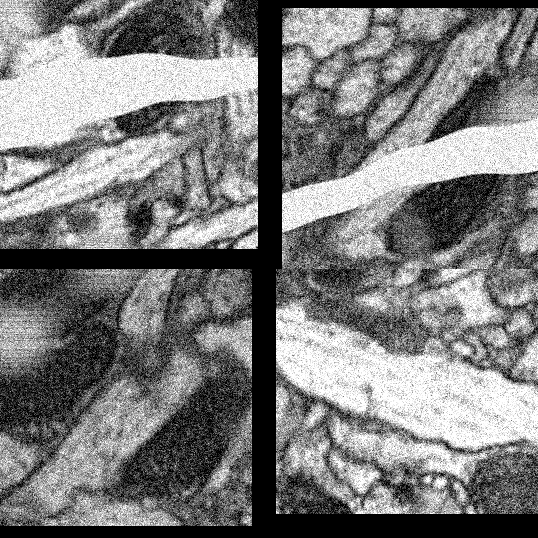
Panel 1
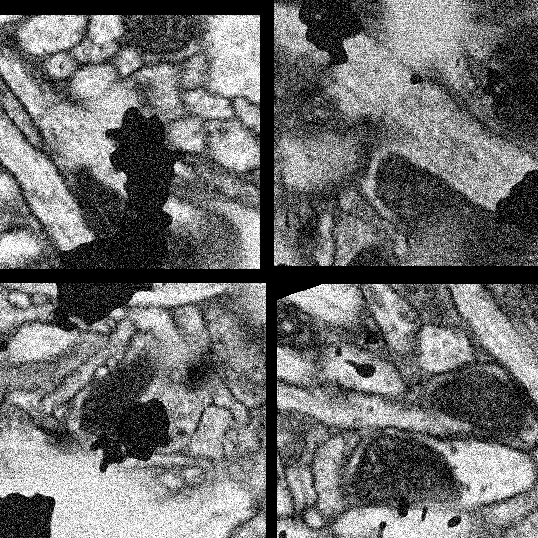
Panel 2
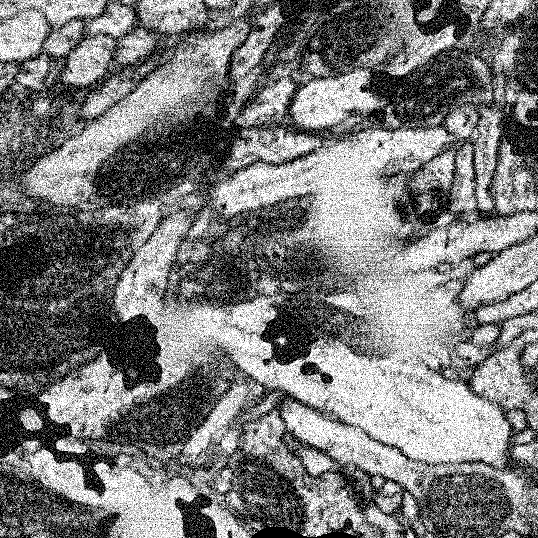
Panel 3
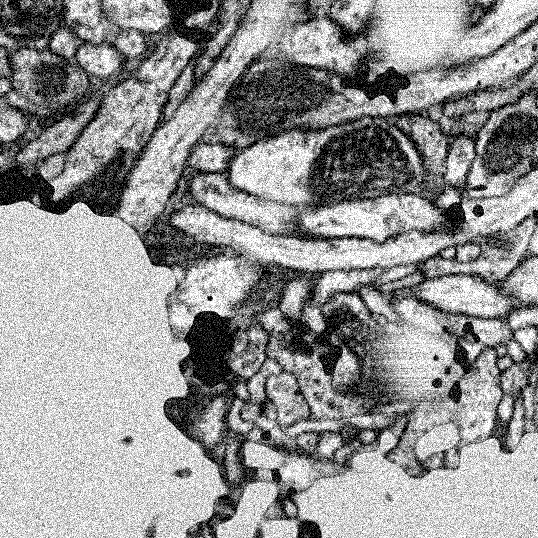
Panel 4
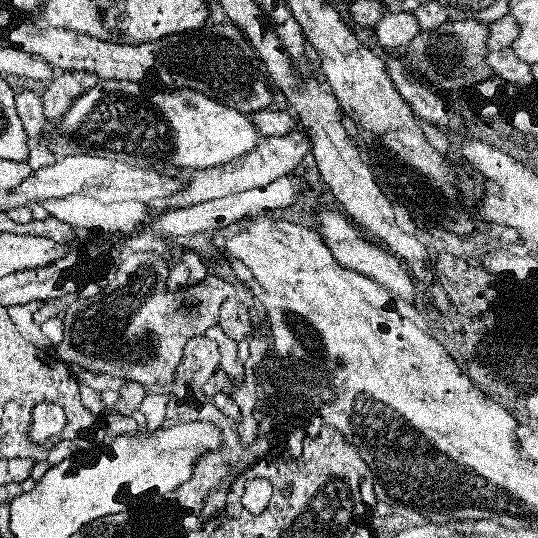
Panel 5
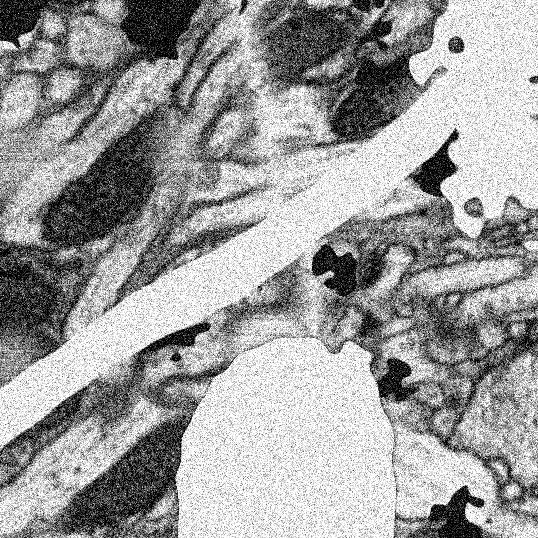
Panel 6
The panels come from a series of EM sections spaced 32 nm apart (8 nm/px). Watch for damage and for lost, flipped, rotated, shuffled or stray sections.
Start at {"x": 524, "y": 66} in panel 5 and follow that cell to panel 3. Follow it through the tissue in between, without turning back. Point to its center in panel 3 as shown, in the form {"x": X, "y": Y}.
{"x": 117, "y": 19}

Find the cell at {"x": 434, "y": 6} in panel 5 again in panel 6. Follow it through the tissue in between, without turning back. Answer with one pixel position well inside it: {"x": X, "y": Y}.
{"x": 109, "y": 5}

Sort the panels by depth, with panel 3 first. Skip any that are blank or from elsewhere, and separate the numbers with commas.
3, 1, 6, 2, 4, 5

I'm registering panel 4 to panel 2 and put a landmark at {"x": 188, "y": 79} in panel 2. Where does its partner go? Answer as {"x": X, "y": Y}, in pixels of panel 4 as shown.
{"x": 7, "y": 68}

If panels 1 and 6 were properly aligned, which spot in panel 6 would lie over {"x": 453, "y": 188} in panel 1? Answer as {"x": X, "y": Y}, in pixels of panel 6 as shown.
{"x": 110, "y": 176}

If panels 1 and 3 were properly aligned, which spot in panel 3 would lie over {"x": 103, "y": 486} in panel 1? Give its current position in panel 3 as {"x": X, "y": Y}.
{"x": 80, "y": 437}

